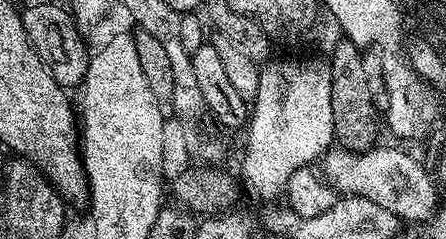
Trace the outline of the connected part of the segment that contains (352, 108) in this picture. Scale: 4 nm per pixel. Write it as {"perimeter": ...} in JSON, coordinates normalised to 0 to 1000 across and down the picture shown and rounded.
{"perimeter":[[[769,159],[738,226],[744,310],[742,456],[749,582],[778,628],[818,632],[843,598],[850,460],[841,452],[832,335],[814,251],[812,205]]]}

